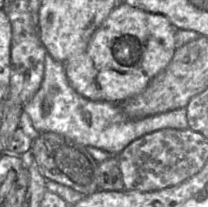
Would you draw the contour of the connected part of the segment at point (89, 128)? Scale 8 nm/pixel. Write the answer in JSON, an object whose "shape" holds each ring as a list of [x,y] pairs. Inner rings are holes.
{"shape":[[[46,53],[44,75],[40,88],[24,105],[31,120],[36,137],[43,132],[55,132],[83,145],[99,164],[110,156],[118,156],[132,141],[164,128],[184,130],[188,128],[186,108],[179,108],[141,119],[129,119],[119,103],[92,101],[77,93],[69,83],[64,63]],[[42,103],[49,103],[49,111],[43,111]]]}

